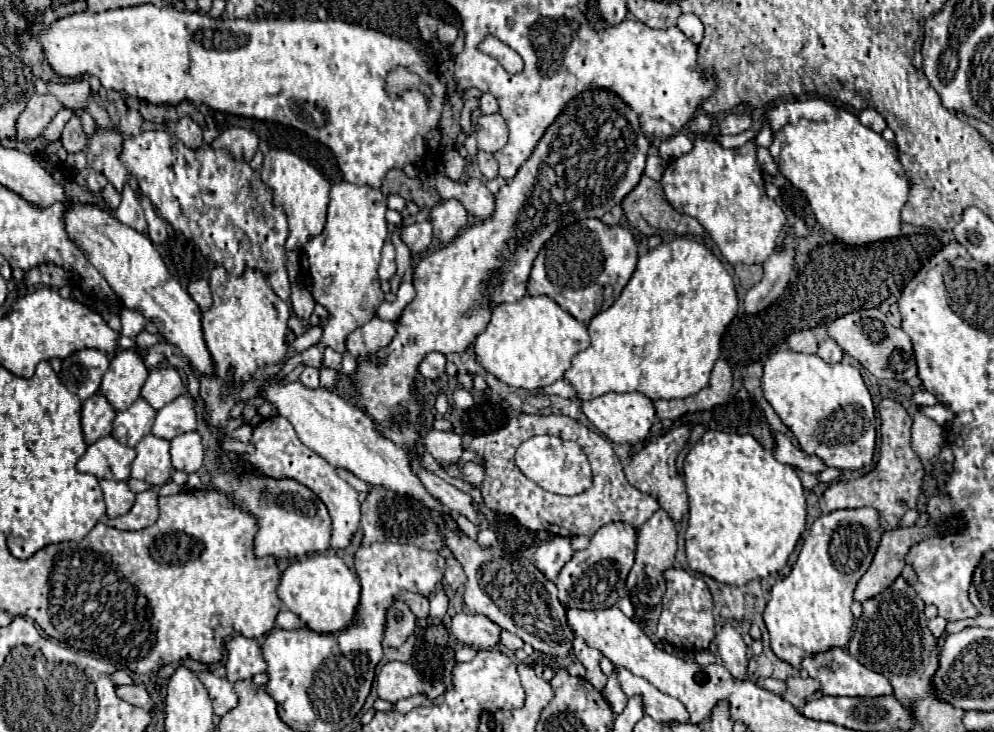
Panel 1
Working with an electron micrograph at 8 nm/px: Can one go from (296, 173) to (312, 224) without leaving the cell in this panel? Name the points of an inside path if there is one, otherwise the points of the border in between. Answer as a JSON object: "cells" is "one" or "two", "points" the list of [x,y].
{"cells":"one","points":[[306,185]]}

